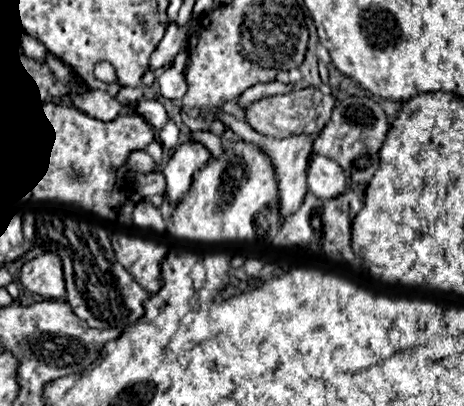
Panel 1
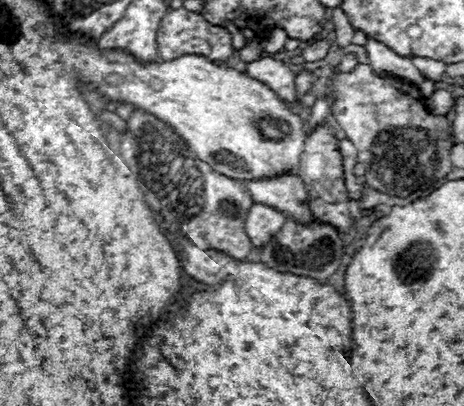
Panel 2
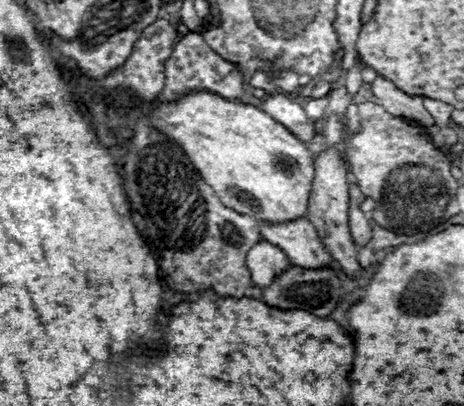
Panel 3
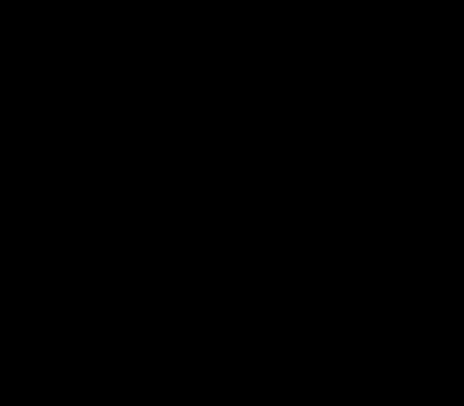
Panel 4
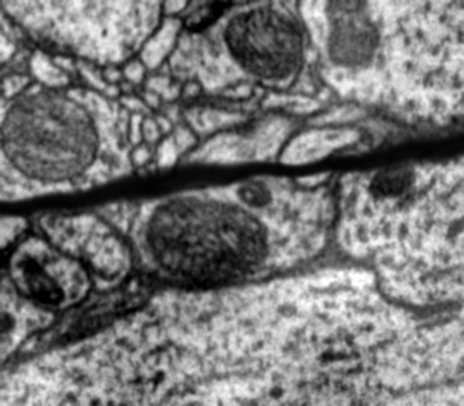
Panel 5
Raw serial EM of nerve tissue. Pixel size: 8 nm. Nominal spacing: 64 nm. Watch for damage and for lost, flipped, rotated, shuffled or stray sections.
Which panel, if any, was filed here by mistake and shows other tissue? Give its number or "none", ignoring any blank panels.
none

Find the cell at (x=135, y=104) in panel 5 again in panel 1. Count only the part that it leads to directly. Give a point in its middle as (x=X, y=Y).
(x=212, y=142)

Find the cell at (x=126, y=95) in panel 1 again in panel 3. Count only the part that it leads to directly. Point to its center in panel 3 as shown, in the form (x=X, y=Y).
(x=354, y=78)

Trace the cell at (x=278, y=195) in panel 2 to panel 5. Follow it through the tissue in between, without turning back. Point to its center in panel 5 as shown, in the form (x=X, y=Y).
(x=302, y=157)

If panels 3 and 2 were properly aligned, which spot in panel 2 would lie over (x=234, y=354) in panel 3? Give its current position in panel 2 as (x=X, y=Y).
(x=259, y=345)

